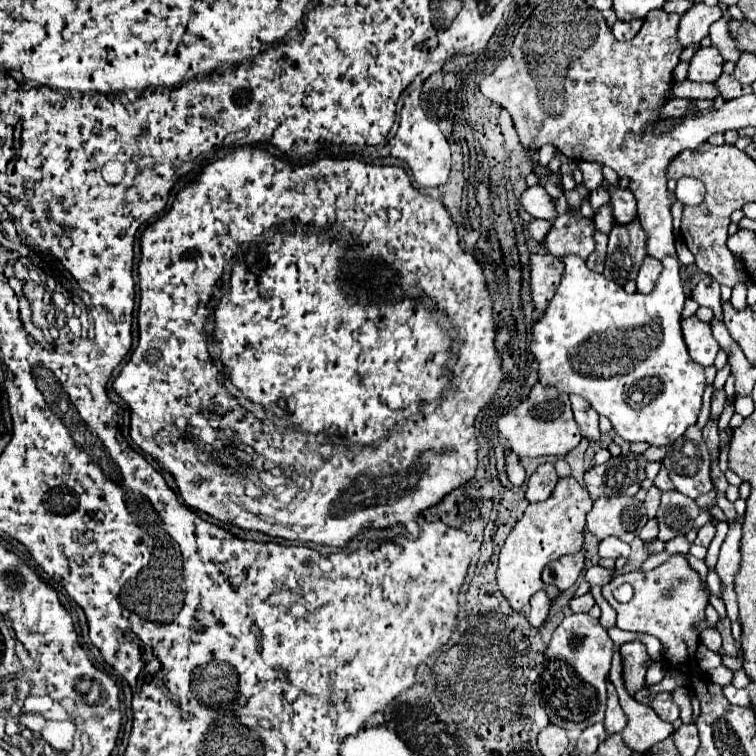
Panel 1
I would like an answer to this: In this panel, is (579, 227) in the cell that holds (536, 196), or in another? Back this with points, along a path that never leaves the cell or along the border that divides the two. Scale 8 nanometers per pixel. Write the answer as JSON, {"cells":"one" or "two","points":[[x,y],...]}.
{"cells":"two","points":[[541,183],[547,188],[547,191],[550,193],[550,196],[553,197],[553,199],[555,199],[558,215],[556,219],[553,219],[553,221]]}

